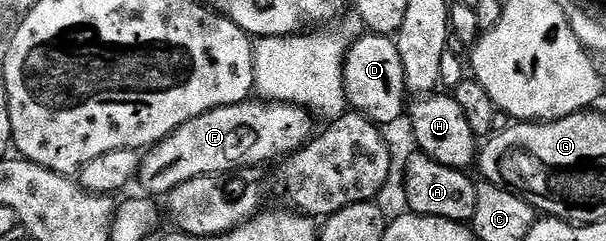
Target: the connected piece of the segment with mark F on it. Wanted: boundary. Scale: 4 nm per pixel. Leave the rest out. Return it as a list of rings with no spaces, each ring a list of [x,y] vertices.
[[[248,100],[237,105],[227,105],[221,108],[211,109],[187,121],[159,143],[156,143],[142,159],[138,179],[146,193],[153,196],[167,195],[172,189],[181,183],[201,176],[220,175],[233,172],[235,168],[257,166],[273,158],[278,159],[298,149],[310,141],[314,119],[303,107],[294,106],[286,102],[268,102],[265,100]]]

